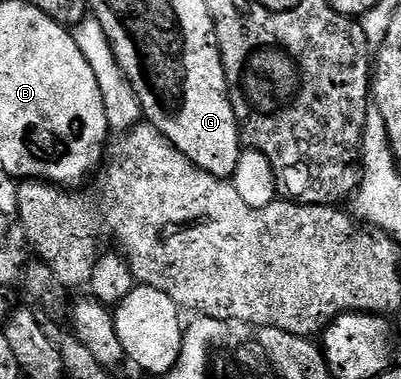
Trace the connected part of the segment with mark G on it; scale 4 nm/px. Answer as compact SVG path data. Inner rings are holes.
M213 18L209 21L209 33L205 33L205 37L205 45L189 45L189 57L193 57L193 61L189 61L189 101L185 101L185 109L181 109L181 113L165 113L165 108L161 108L161 126L157 130L164 136L169 133L166 139L173 137L171 144L201 170L228 180L235 174L243 154L243 141ZM185 129L189 129L189 133L185 133ZM177 137L181 139L177 141Z

